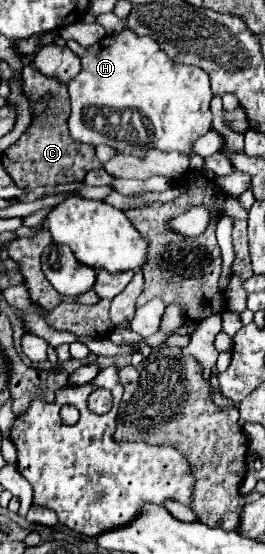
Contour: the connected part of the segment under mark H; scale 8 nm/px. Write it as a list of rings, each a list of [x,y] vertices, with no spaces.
[[[124,29],[122,33],[100,39],[92,47],[83,48],[74,41],[67,41],[66,46],[82,61],[82,71],[68,83],[72,101],[68,127],[76,141],[88,145],[104,143],[116,151],[128,151],[130,155],[144,155],[144,151],[150,151],[150,147],[160,151],[184,151],[190,155],[194,139],[202,137],[212,127],[212,91],[208,75],[198,67],[184,67],[182,63],[168,59],[168,55],[164,55],[164,51],[160,51],[152,39],[132,35],[132,31]]]

